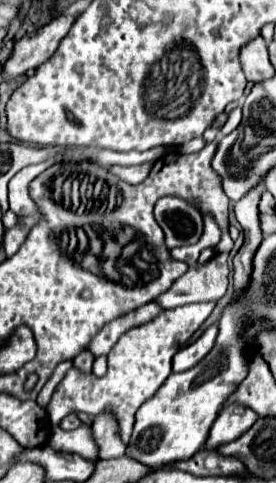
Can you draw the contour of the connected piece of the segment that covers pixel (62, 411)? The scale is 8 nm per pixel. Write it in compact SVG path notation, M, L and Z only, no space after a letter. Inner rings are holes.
M207 302L207 304L179 306L173 310L165 310L163 314L159 314L157 318L153 318L143 326L131 328L119 338L119 342L109 352L107 356L109 368L103 378L97 378L93 374L81 374L79 370L71 368L67 376L61 380L61 384L55 388L53 398L47 406L49 420L53 424L59 424L59 420L71 414L73 410L81 410L89 416L95 416L99 414L99 408L111 406L115 410L118 422L121 422L121 436L125 438L125 442L129 442L137 408L149 398L153 398L155 392L161 388L161 386L149 386L145 380L167 380L167 376L171 374L171 358L175 356L179 346L185 346L194 332L207 320L215 305L216 302ZM161 318L169 318L166 329L165 326L161 326Z

